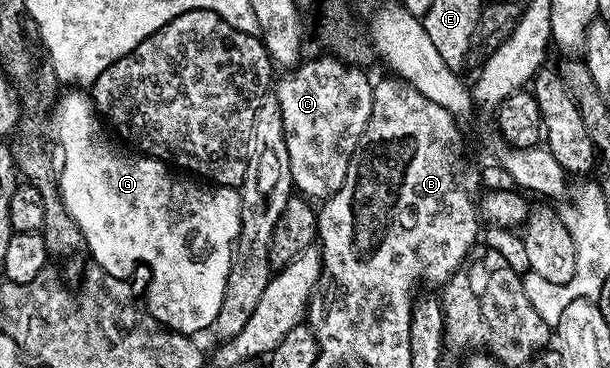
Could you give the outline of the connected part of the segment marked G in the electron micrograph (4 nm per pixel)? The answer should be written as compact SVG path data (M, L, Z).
M78 88L67 90L70 91L54 106L54 134L58 137L59 148L62 149L62 170L60 166L56 174L56 181L58 193L62 195L62 202L66 205L66 210L76 220L76 224L84 236L89 257L90 254L94 257L92 259L93 265L117 278L129 279L131 277L130 273L143 262L150 269L150 287L146 290L144 306L145 309L149 310L151 316L156 321L161 322L163 326L167 326L169 330L176 330L179 334L187 336L198 336L201 330L208 328L210 330L215 325L217 313L220 312L221 300L224 299L225 285L228 282L228 272L234 256L235 242L240 232L241 196L239 191L232 186L207 184L197 177L187 176L185 173L179 172L173 165L162 162L159 158L147 158L145 154L135 152L125 145L119 144L108 133L103 119L98 111L94 109L93 97L89 93L81 94L78 91L81 89Z

